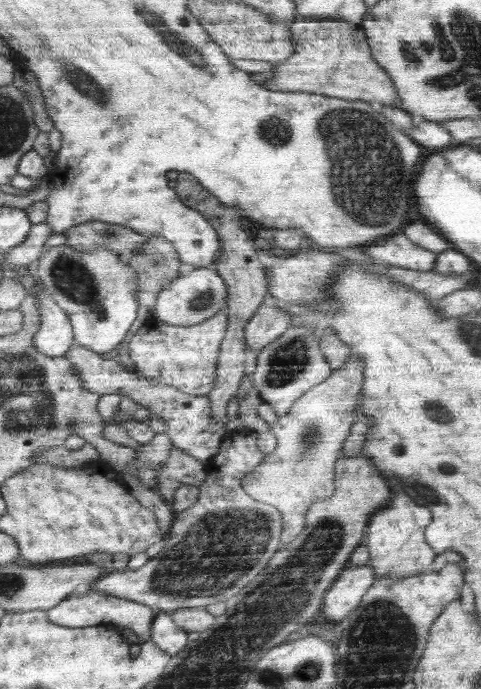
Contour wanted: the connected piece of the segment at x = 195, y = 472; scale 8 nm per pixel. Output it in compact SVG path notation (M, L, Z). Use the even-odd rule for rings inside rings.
M172 448L172 456L166 466L160 468L157 490L170 503L176 490L183 486L200 487L207 479L207 463L196 459L183 449Z

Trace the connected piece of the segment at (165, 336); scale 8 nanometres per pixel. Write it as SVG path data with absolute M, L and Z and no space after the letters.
M223 308L219 314L203 323L177 327L152 316L131 342L131 357L139 372L192 396L207 396L214 390L218 374L219 351L230 326L228 310Z

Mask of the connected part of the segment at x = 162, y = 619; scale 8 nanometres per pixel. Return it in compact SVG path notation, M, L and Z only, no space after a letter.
M158 613L153 626L153 640L172 656L178 655L188 644L188 634L176 625L171 614Z

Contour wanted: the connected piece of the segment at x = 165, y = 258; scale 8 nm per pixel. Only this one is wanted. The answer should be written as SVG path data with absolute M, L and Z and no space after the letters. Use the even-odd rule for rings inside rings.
M162 235L149 238L132 257L130 264L140 275L141 291L160 292L178 277L181 260L172 241Z

